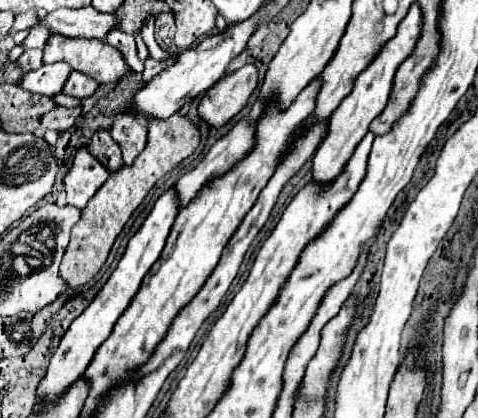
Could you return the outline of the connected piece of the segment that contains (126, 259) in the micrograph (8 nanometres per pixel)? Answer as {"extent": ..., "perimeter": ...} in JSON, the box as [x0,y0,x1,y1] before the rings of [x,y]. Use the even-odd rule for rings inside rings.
{"extent":[38,187,180,401],"perimeter":[[[170,187],[170,189],[166,189],[158,197],[158,201],[154,203],[150,215],[146,217],[146,221],[142,223],[138,233],[128,241],[128,247],[126,247],[118,267],[110,275],[110,279],[98,291],[94,301],[82,311],[80,317],[76,317],[72,321],[72,325],[64,333],[64,337],[62,337],[54,357],[50,359],[48,373],[46,373],[46,377],[38,385],[38,399],[42,399],[42,401],[56,401],[82,375],[82,371],[86,371],[86,367],[92,361],[96,349],[112,333],[114,323],[124,313],[124,309],[130,305],[130,301],[136,295],[136,291],[140,289],[140,283],[142,283],[144,275],[158,261],[158,257],[160,257],[160,253],[164,249],[164,243],[166,243],[166,239],[170,235],[170,229],[174,225],[174,219],[178,217],[178,211],[180,211],[180,199],[176,197],[176,189]]]}

